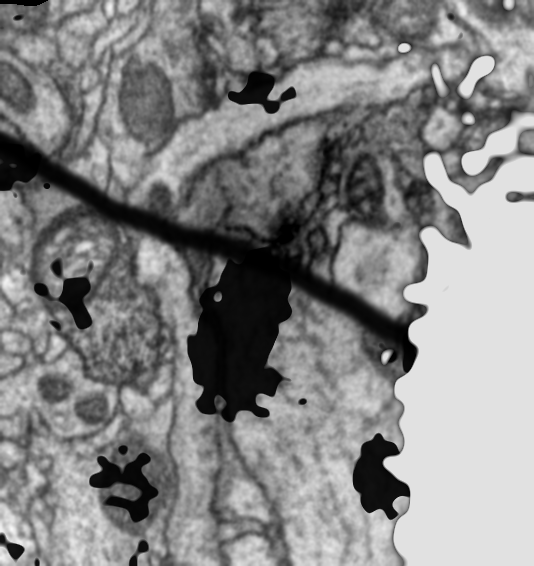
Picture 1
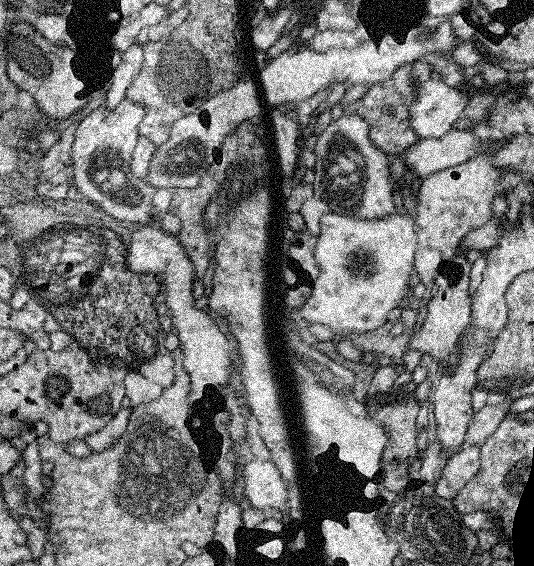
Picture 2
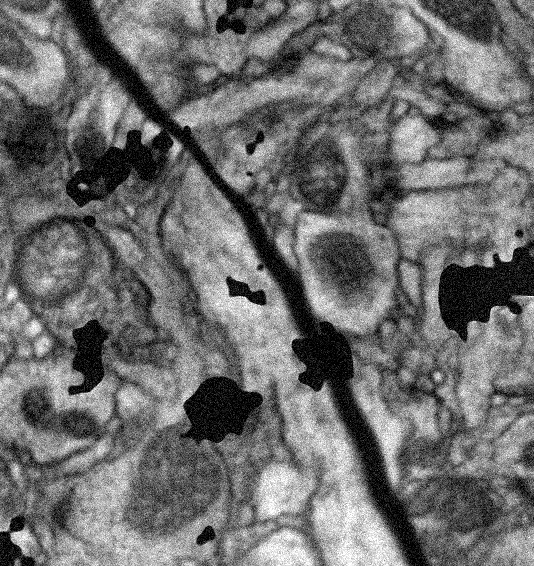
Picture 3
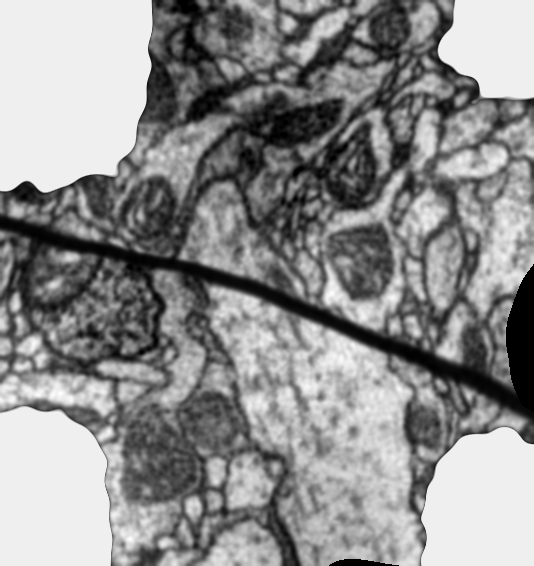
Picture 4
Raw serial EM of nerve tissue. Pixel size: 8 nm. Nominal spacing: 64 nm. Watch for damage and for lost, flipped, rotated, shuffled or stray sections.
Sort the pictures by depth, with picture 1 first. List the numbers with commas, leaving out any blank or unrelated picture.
1, 2, 3, 4

